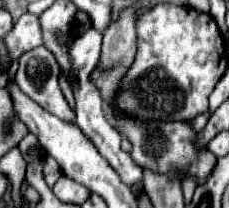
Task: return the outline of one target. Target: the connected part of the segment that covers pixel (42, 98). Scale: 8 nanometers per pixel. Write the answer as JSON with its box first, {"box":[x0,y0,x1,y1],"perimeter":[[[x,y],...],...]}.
{"box":[16,46,74,120],"perimeter":[[[38,46],[28,50],[18,58],[16,86],[30,96],[36,104],[40,104],[46,112],[62,118],[74,120],[74,112],[70,110],[62,90],[60,90],[60,66],[48,48]]]}

